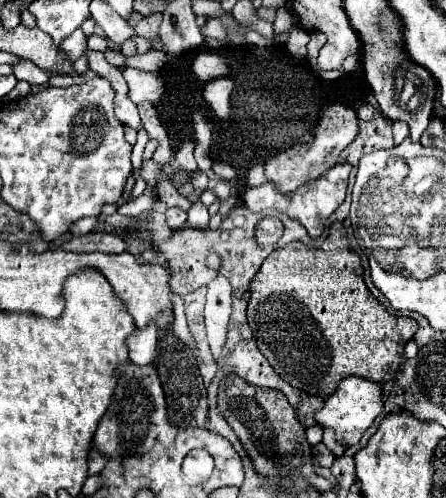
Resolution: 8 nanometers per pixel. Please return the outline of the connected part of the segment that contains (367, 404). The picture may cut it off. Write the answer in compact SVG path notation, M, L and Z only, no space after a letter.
M345 377L337 391L323 403L323 407L315 413L315 421L321 425L321 427L329 427L335 431L335 437L337 441L343 445L343 447L351 447L351 445L357 445L363 431L371 427L373 419L383 411L383 399L381 399L381 387L373 381L367 381L363 377Z

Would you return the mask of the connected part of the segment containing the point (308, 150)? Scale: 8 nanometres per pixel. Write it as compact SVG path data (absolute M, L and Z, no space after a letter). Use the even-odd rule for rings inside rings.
M341 103L331 105L319 125L315 127L315 139L313 143L297 143L293 149L283 151L281 155L273 155L265 161L265 177L267 181L273 181L279 193L293 193L297 187L305 185L309 179L317 179L327 169L331 169L337 163L339 153L357 137L357 113L351 107L345 107Z

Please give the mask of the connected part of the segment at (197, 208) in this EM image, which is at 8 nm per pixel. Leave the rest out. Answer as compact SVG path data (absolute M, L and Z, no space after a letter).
M195 203L187 211L187 215L189 215L187 221L189 221L191 227L195 227L195 229L207 229L207 225L209 225L209 213L207 213L207 209L201 203Z

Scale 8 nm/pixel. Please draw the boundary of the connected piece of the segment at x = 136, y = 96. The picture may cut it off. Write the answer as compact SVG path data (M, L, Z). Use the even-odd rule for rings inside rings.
M125 67L123 77L129 85L131 101L157 101L157 99L161 99L163 79L159 77L159 73L149 73L149 71L145 73L139 69Z

